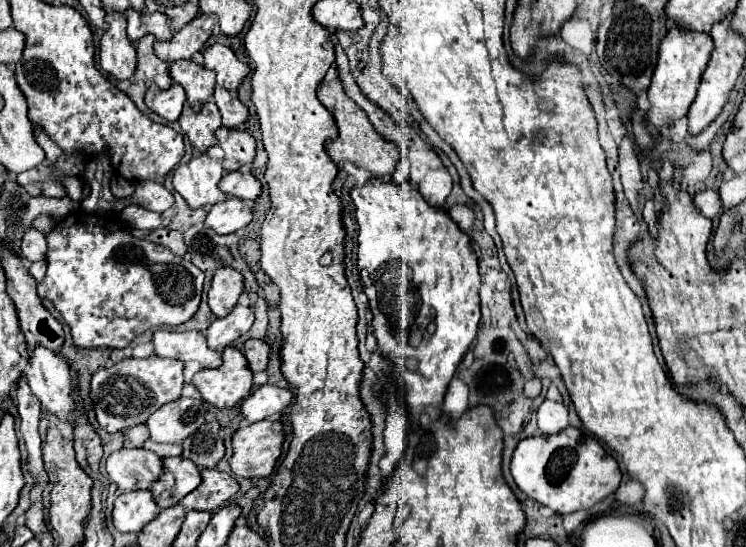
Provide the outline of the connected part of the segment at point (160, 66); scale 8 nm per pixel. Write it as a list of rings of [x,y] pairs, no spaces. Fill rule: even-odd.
[[[146,34],[144,38],[138,40],[138,70],[144,74],[144,78],[152,84],[156,84],[158,88],[166,90],[172,86],[172,78],[168,72],[168,64],[162,62],[156,54],[154,54],[154,42],[156,38],[152,34]]]

